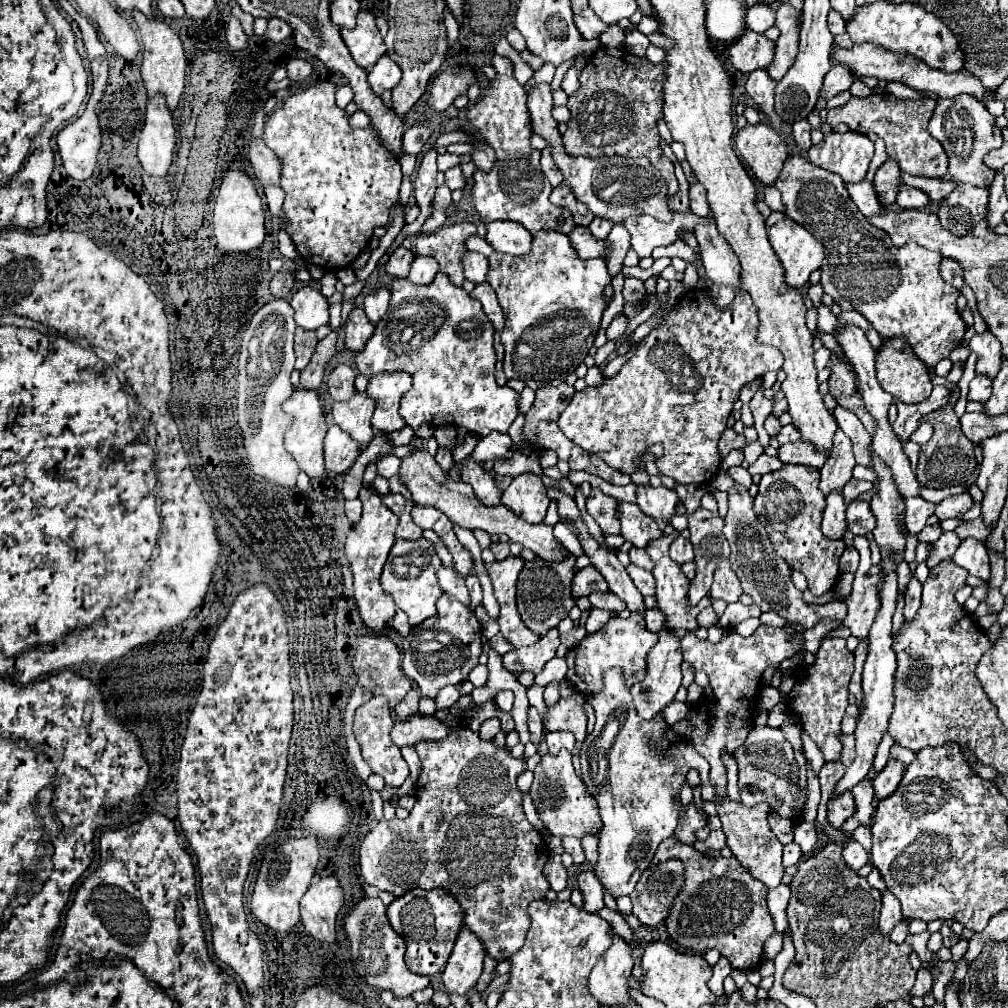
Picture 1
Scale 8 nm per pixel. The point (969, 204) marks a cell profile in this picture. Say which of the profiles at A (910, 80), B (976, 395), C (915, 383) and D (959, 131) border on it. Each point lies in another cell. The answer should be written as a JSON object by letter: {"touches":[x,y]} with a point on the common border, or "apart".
{"A":"apart","B":"apart","C":"apart","D":{"touches":[973,184]}}

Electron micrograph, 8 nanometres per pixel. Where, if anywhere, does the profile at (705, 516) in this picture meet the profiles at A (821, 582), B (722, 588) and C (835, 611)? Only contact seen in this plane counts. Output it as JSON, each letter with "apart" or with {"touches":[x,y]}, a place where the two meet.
{"A":"apart","B":{"touches":[714,572]},"C":{"touches":[725,537]}}

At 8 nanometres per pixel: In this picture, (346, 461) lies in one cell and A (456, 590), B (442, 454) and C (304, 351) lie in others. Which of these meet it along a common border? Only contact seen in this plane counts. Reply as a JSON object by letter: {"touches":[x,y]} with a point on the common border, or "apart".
{"A":"apart","B":"apart","C":"apart"}

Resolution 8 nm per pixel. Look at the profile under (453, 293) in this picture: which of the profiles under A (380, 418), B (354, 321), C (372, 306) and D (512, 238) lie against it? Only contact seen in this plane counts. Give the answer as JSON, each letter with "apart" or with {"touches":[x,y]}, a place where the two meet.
{"A":{"touches":[405,393]},"B":{"touches":[367,339]},"C":{"touches":[388,305]},"D":"apart"}

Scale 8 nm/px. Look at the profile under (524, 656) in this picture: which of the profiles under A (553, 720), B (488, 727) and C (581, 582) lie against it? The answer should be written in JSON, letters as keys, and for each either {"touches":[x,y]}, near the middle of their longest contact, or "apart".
{"A":"apart","B":"apart","C":"apart"}

